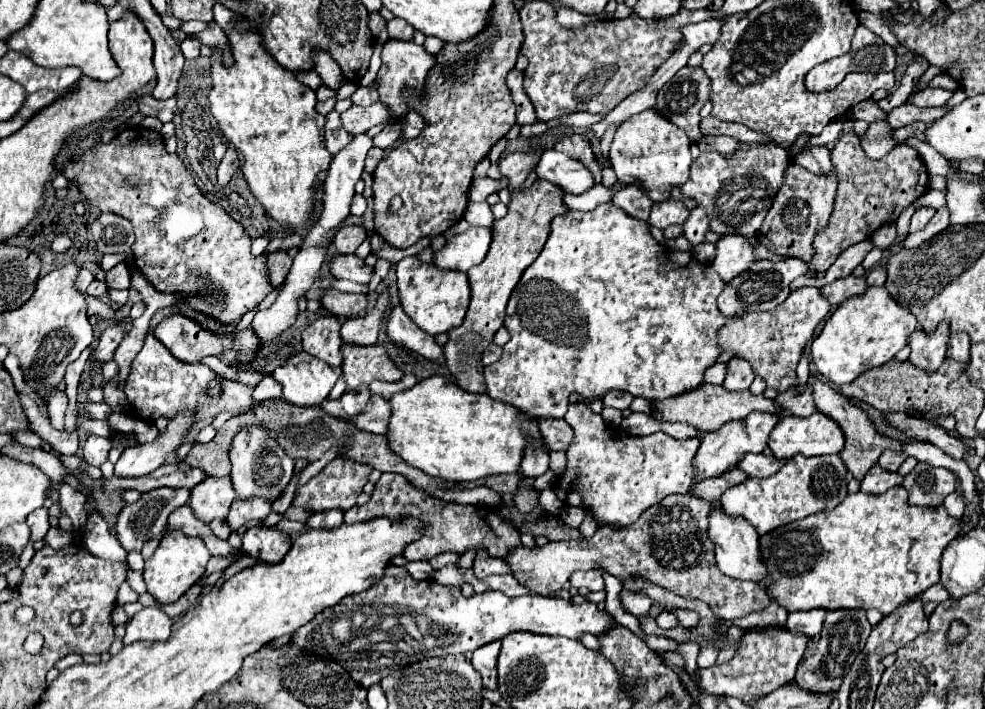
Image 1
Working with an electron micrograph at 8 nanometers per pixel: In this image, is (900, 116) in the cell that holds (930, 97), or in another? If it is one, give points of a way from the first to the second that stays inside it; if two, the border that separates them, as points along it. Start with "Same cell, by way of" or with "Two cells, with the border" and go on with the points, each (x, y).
Two cells, with the border (909, 100), (910, 103), (913, 103), (914, 105), (917, 105), (921, 108), (936, 108), (946, 106)

